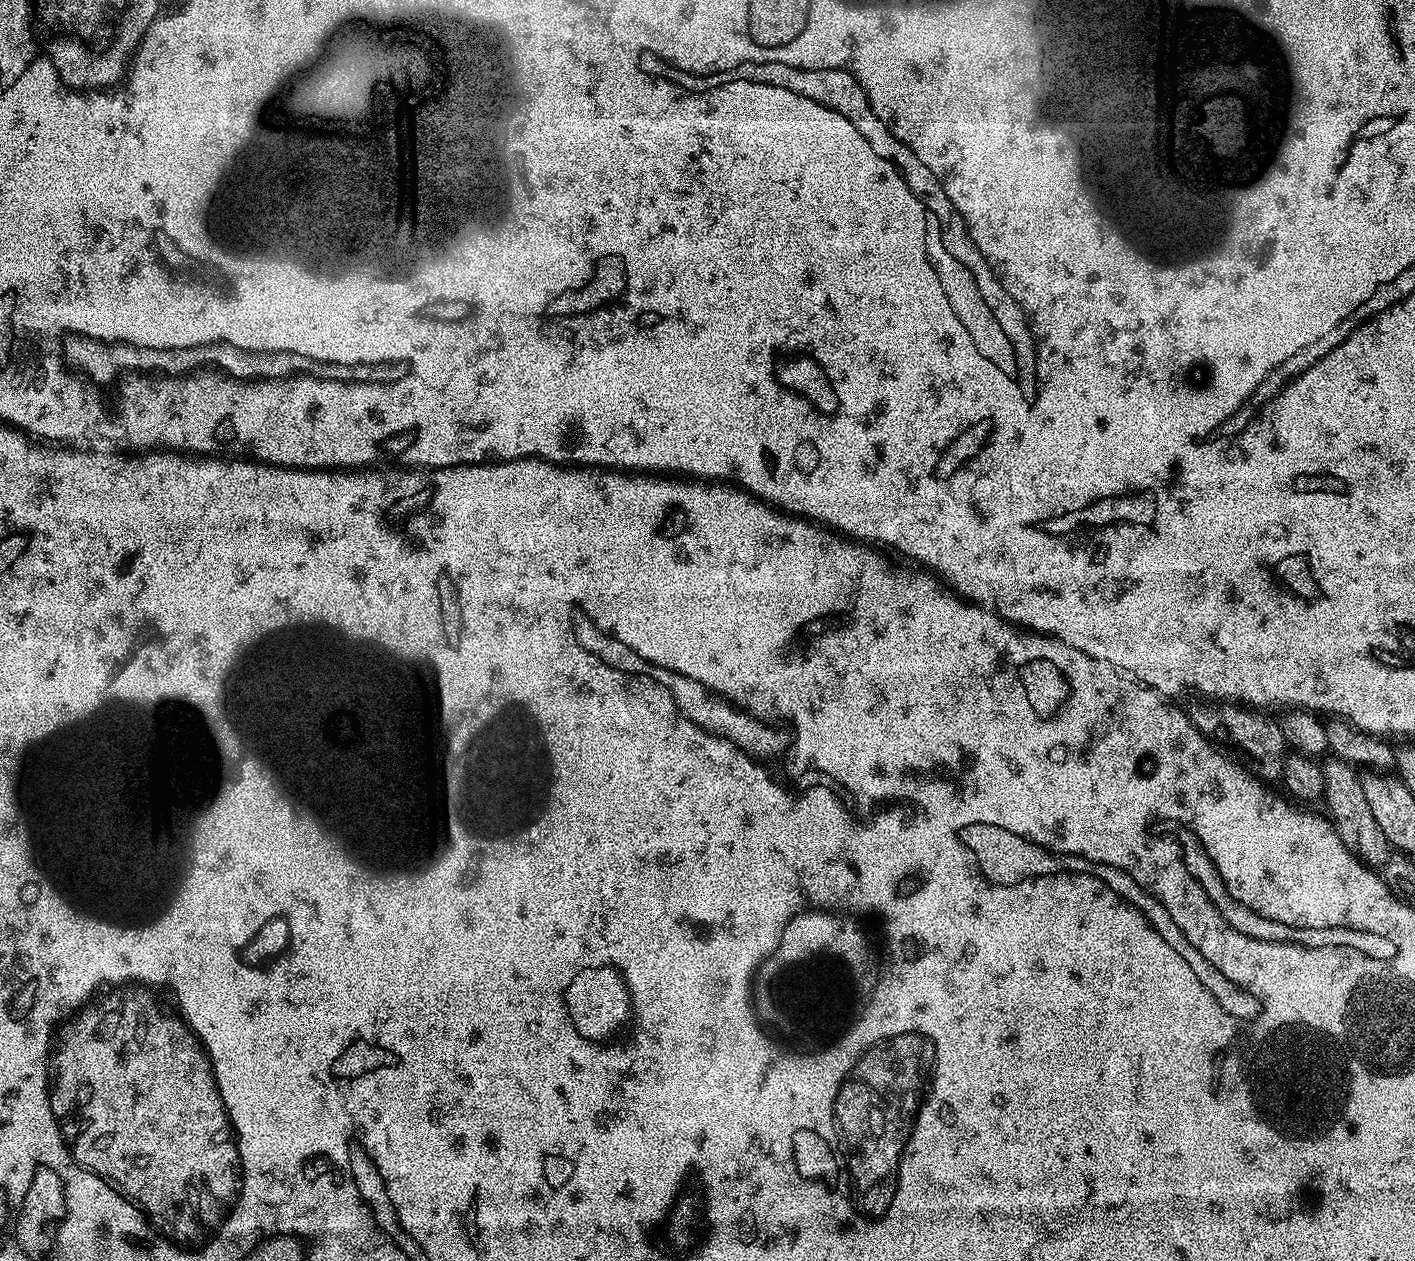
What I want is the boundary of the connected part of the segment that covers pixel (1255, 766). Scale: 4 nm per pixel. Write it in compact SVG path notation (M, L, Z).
M1200 702L1190 711L1192 725L1207 736L1209 740L1225 749L1231 750L1242 761L1245 769L1261 781L1280 780L1284 774L1284 757L1286 745L1279 723L1267 720L1267 715L1244 706L1233 706L1231 703Z

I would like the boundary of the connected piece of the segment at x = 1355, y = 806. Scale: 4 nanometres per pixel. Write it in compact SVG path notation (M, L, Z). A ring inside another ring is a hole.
M1325 759L1322 764L1323 803L1328 804L1329 813L1327 812L1327 815L1348 851L1355 854L1361 864L1367 864L1373 870L1383 869L1390 857L1390 845L1388 839L1382 834L1382 829L1379 828L1378 821L1374 818L1369 804L1366 803L1366 794L1363 793L1360 785L1361 777L1358 775L1357 769L1353 765L1347 764L1345 760L1328 759Z

